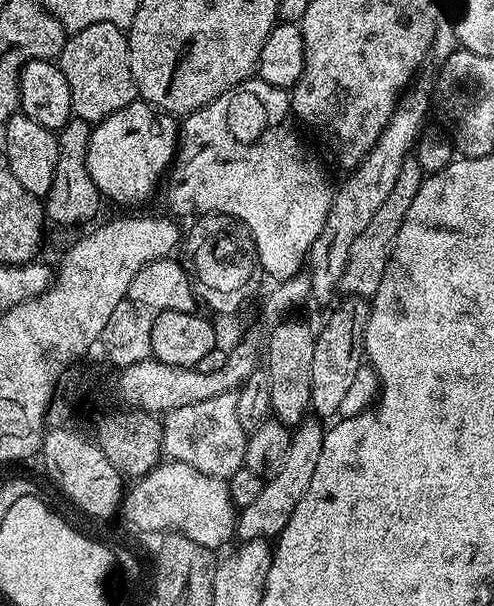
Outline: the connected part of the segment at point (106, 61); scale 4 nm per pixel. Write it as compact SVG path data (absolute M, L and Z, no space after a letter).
M94 23L90 27L82 27L82 31L65 40L58 64L62 75L66 75L66 83L70 83L73 114L86 122L106 119L114 115L114 111L122 111L122 107L137 100L136 84L130 75L128 35L121 26Z

